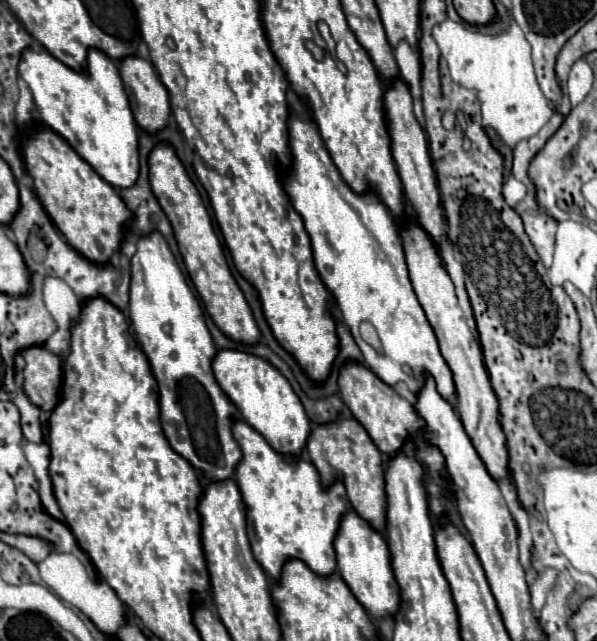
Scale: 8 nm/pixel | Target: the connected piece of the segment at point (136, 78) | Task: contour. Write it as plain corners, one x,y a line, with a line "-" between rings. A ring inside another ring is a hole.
130,56
118,62
120,76
138,126
146,132
156,132
168,124
170,96
162,86
152,62

